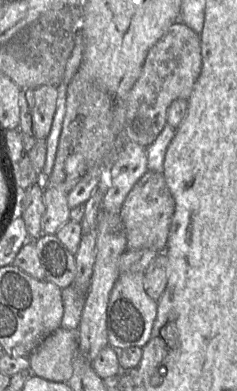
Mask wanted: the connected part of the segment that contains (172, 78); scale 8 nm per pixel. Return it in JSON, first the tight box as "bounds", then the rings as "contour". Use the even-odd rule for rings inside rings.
{"bounds":[124,22,202,147],"contour":[[[175,22],[148,51],[141,74],[126,98],[124,139],[143,147],[151,145],[167,124],[167,111],[176,99],[188,99],[201,73],[202,51],[200,35],[183,22]]]}

